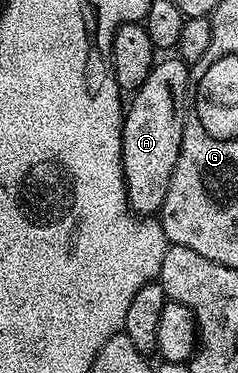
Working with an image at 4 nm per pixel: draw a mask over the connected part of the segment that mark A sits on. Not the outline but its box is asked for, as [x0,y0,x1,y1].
[122,58,192,214]

